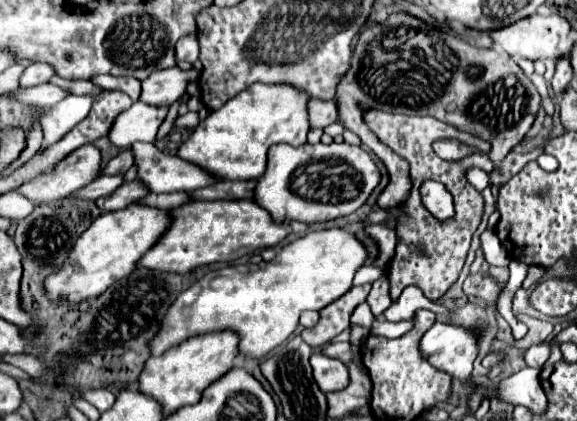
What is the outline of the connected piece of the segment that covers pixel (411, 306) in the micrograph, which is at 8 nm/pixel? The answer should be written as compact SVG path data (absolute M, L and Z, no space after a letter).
M418 286L406 287L398 300L392 302L388 310L384 312L384 316L386 316L390 322L408 320L413 317L414 312L416 312L418 308L428 308L428 310L432 310L437 316L447 318L448 320L451 318L448 309L443 305L432 302L432 300L428 300Z

